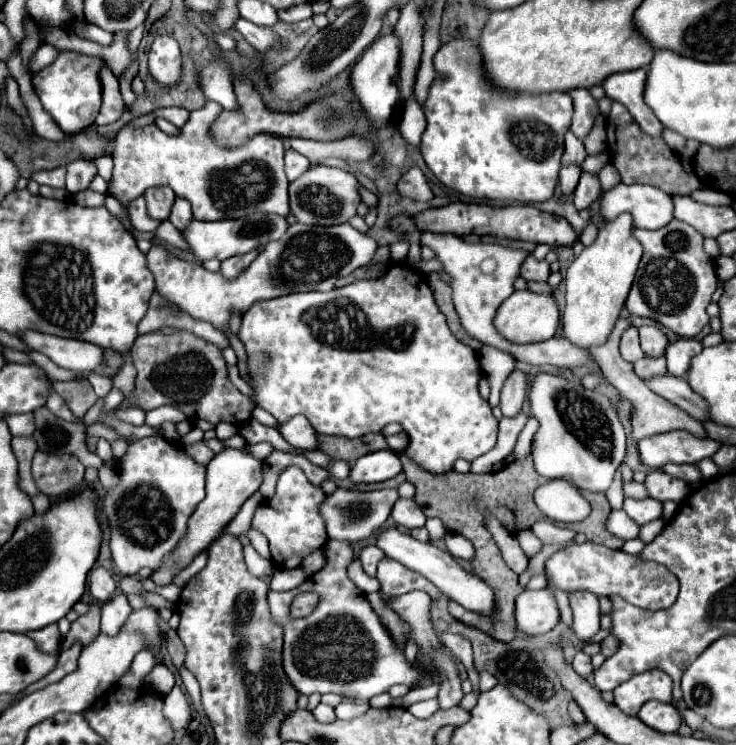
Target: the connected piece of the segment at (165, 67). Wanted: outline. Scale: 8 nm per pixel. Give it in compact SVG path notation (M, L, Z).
M161 34L155 38L149 50L149 72L159 84L165 84L165 86L179 84L181 52L173 36Z

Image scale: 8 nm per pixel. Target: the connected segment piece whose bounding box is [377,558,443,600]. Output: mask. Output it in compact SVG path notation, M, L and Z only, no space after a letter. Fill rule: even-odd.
M383 558L379 562L377 580L381 584L381 594L385 598L395 598L411 590L423 590L431 596L431 600L439 600L443 596L439 588L435 588L427 578L423 578L419 572L409 570L401 562L395 562L393 558Z

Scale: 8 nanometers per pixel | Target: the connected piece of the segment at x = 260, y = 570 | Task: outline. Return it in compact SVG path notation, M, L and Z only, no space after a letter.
M251 544L243 546L243 552L245 552L245 564L247 564L247 570L253 574L253 576L271 576L275 572L275 564L271 560L265 560L261 558L255 548Z

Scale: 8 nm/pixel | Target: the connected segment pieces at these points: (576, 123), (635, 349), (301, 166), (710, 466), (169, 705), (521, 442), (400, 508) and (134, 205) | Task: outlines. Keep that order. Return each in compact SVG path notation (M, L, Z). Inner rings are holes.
M583 88L569 90L569 96L573 100L573 124L571 124L571 130L575 132L575 136L579 140L583 140L589 134L595 116L599 114L597 102L589 94L589 90L583 90Z
M631 326L621 338L621 354L627 362L635 362L635 360L641 360L645 356L641 346L639 346L639 332L635 326Z
M287 150L285 152L285 172L287 172L289 182L299 178L307 168L309 168L309 160L305 156L301 156L295 150Z
M705 458L705 460L701 460L701 462L697 462L695 464L697 468L699 468L699 472L701 472L701 476L703 476L703 480L711 480L711 478L715 478L715 476L719 476L719 468L713 464L713 460L711 458Z
M175 686L167 696L163 704L163 714L171 722L173 728L183 728L191 720L191 706L179 686Z
M527 422L525 428L521 430L519 440L515 444L515 450L513 450L515 460L523 460L523 458L527 458L531 454L531 438L533 438L535 432L537 432L537 426L533 422Z
M399 500L395 506L393 506L393 512L391 512L395 524L399 526L405 526L409 530L413 528L421 528L425 526L425 514L423 510L419 510L419 506L415 504L415 500Z
M139 196L131 204L127 204L127 208L129 208L129 218L131 218L133 226L139 232L155 232L155 228L159 226L159 222L153 220L153 218L149 218L149 214L145 210L145 198L143 196Z

